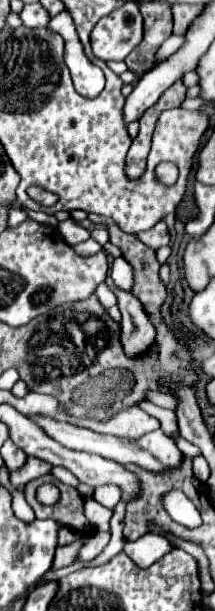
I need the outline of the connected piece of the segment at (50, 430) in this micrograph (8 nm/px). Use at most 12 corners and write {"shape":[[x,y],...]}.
{"shape":[[31,418],[53,440],[163,474],[183,452],[161,430],[139,440]]}

